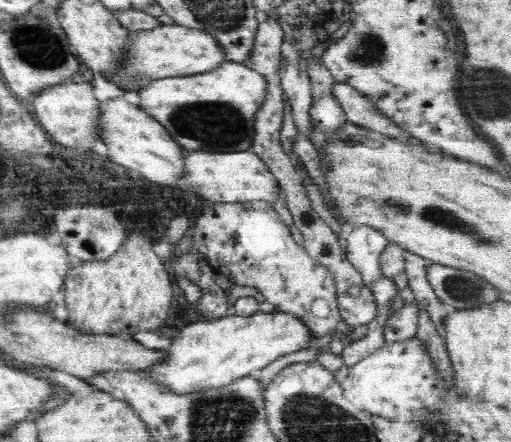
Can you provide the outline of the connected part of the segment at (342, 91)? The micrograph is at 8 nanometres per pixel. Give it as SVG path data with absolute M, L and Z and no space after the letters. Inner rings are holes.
M336 82L334 84L334 95L340 100L348 122L361 125L403 144L423 146L425 149L435 151L435 148L431 145L415 138L407 129L383 114L382 110L377 108L376 103L363 96L352 86Z

